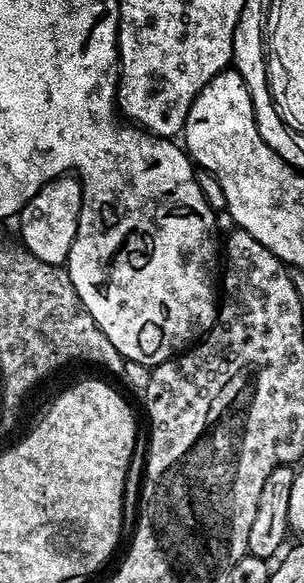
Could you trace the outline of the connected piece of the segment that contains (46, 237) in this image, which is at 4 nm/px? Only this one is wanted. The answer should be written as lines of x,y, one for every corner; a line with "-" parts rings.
76,175
56,176
46,182
41,189
21,207
21,240
26,252
43,262
64,265
69,259
71,242
79,226
79,210
83,202
81,182

